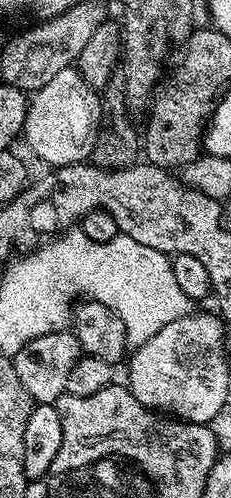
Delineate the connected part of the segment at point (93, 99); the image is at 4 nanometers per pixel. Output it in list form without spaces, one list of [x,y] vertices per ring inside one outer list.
[[[78,68],[57,73],[52,81],[29,97],[22,138],[49,167],[85,163],[92,155],[102,120],[102,100],[97,89],[89,86]]]

